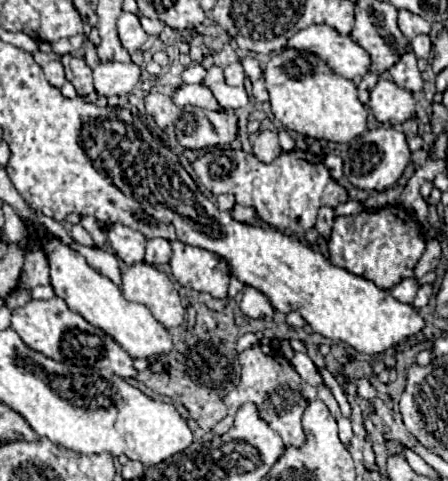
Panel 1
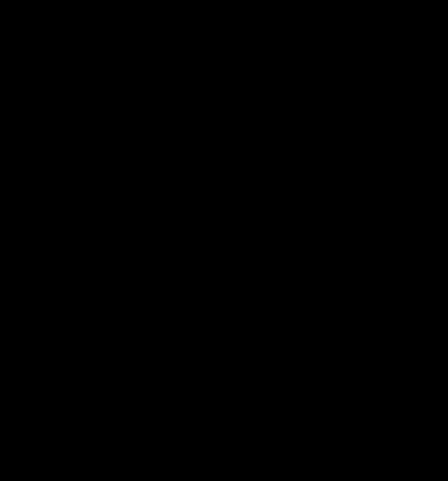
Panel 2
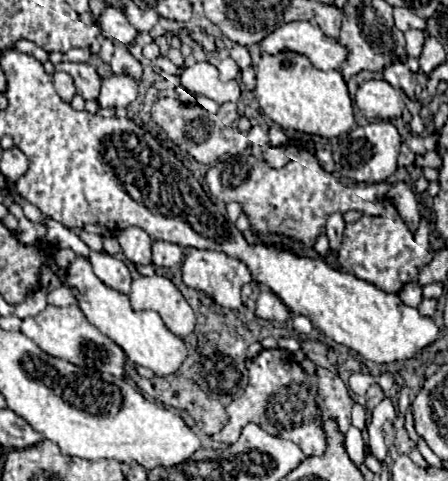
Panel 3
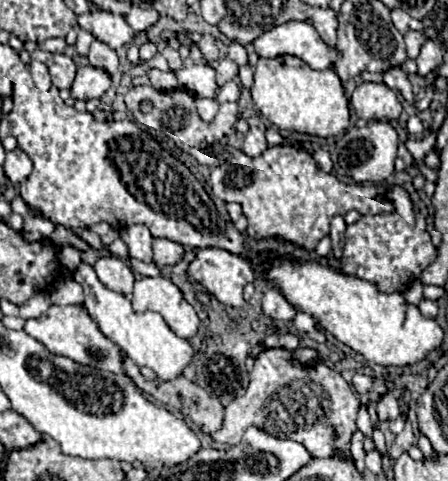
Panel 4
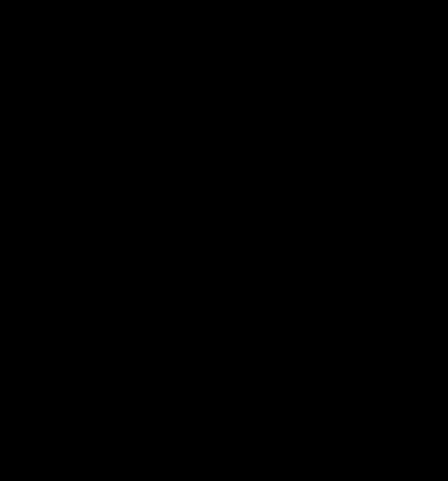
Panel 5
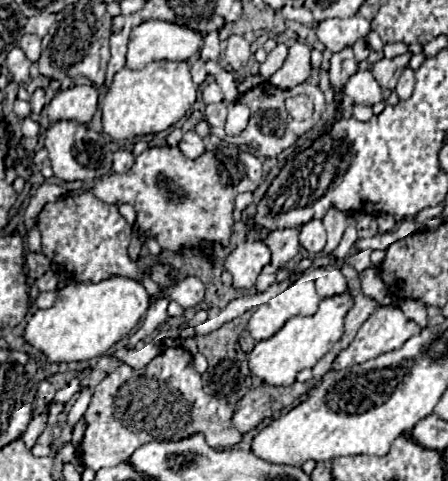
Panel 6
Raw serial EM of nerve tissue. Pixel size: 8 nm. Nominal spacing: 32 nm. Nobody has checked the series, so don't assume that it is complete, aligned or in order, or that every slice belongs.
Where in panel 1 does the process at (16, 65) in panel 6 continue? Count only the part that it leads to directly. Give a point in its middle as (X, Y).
(445, 52)

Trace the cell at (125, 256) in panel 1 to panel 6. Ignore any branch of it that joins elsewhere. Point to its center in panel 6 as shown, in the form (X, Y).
(335, 222)

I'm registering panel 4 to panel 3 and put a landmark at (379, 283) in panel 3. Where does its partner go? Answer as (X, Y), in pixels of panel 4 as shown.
(381, 283)

